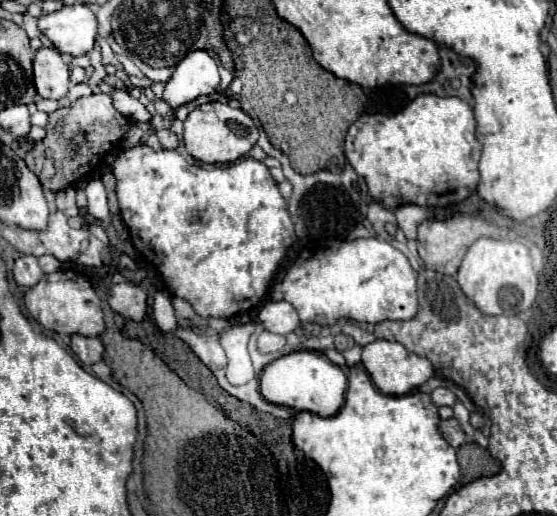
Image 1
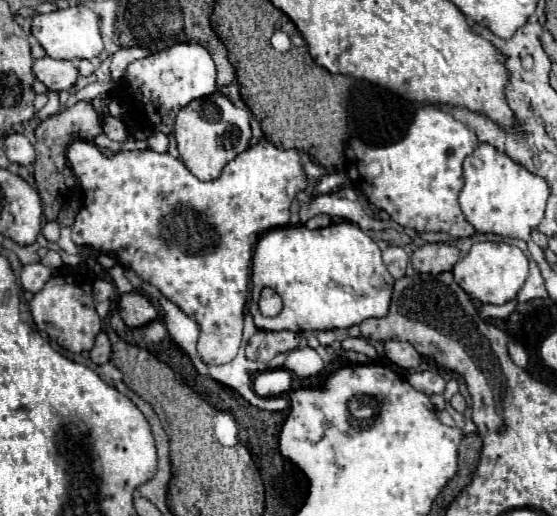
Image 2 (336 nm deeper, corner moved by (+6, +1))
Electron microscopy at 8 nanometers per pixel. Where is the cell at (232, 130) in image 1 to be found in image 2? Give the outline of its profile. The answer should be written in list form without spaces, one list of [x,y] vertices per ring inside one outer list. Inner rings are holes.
[[[216,91],[208,97],[194,99],[180,109],[174,125],[174,137],[178,141],[180,159],[184,161],[184,165],[198,179],[210,181],[222,173],[226,163],[230,163],[236,155],[250,147],[250,115],[246,109],[238,109],[228,97]]]

